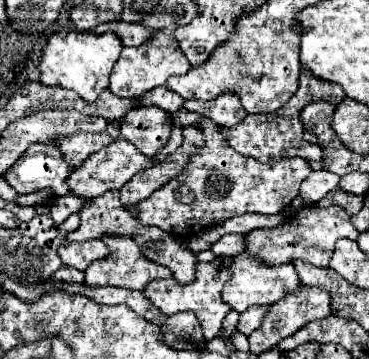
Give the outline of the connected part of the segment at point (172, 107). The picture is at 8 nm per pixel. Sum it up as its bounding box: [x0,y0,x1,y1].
[135,87,183,113]

